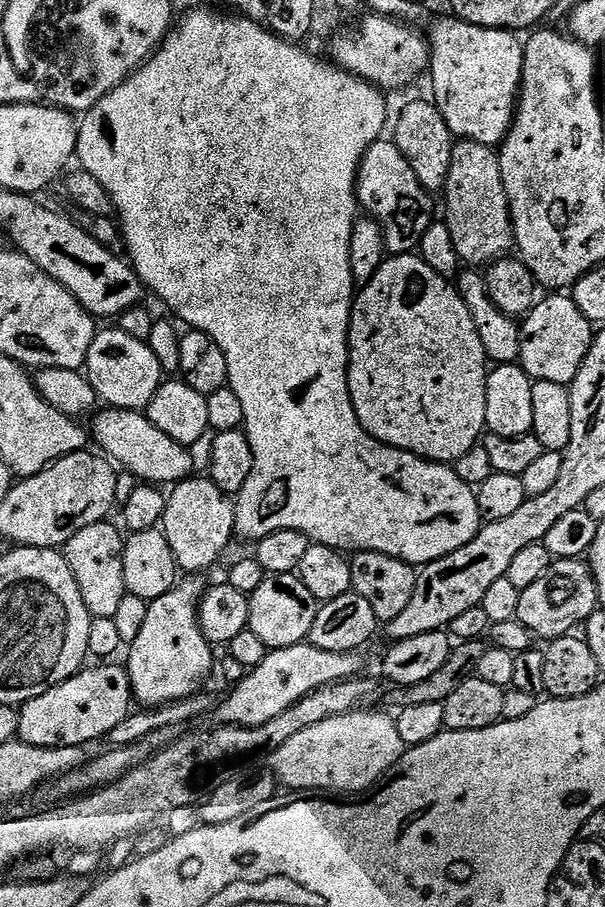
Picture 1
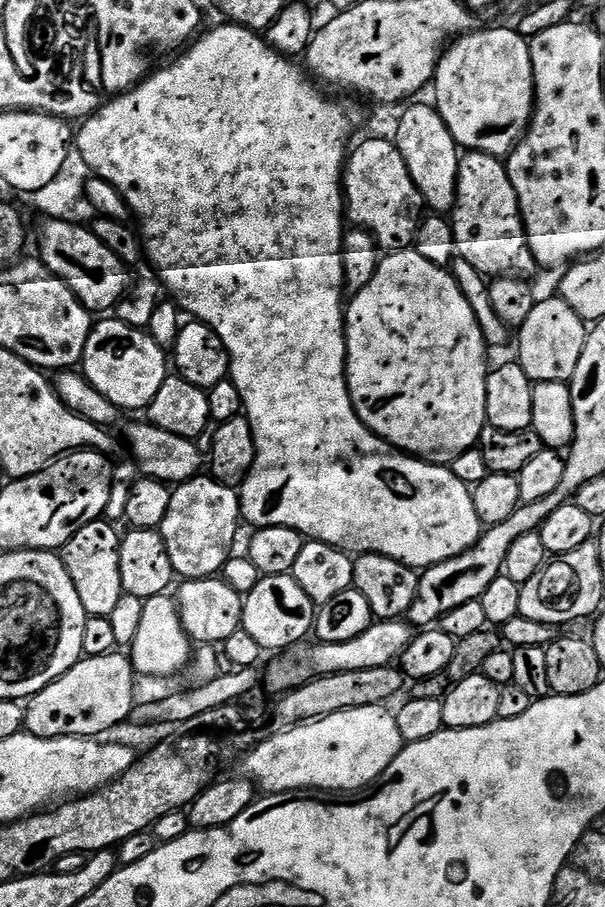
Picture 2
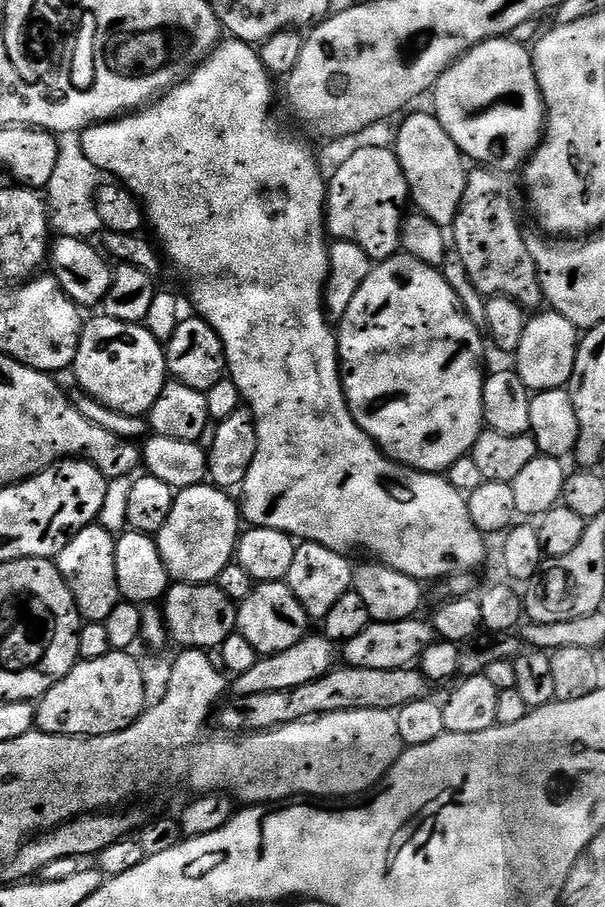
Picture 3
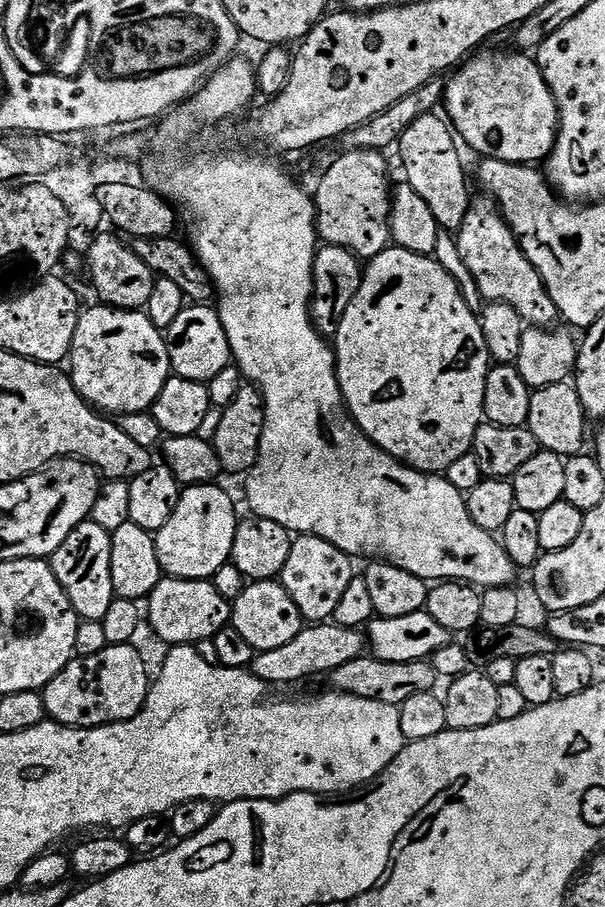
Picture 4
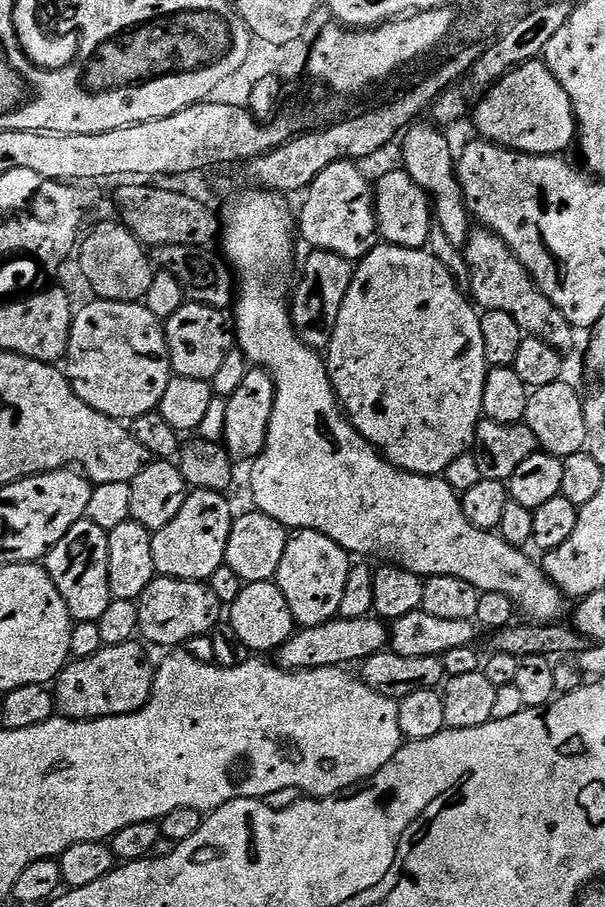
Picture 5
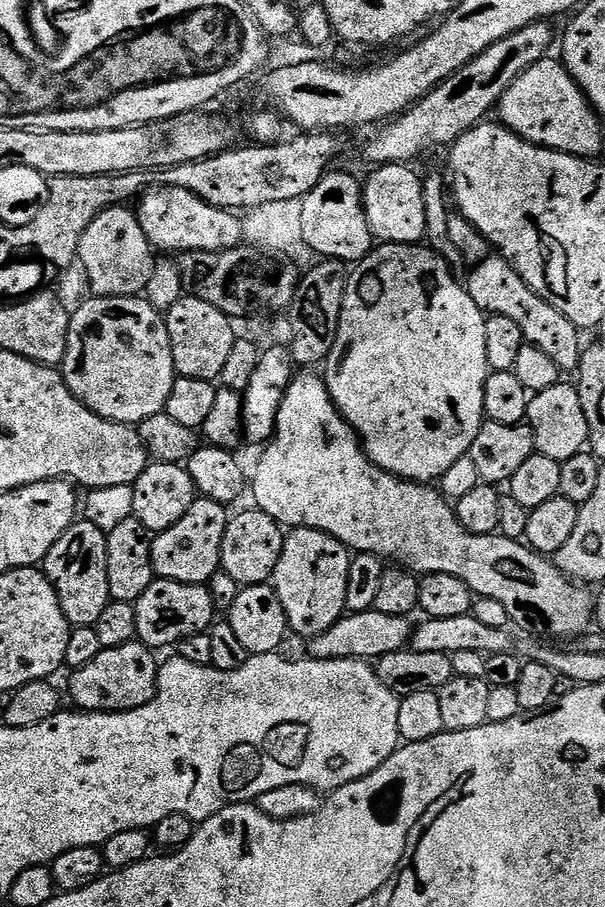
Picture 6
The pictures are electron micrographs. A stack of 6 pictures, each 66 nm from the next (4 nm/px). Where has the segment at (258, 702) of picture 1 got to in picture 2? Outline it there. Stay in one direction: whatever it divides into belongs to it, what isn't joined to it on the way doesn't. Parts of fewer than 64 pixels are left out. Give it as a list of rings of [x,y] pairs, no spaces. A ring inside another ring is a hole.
[[[403,619],[381,620],[374,622],[362,634],[358,634],[358,638],[350,638],[350,642],[330,642],[329,644],[312,642],[307,646],[297,647],[289,654],[273,659],[276,661],[268,669],[266,667],[263,669],[263,687],[268,687],[272,694],[279,694],[292,692],[298,686],[302,686],[319,676],[342,674],[346,670],[387,668],[399,661],[400,655],[406,650],[406,646],[410,646],[413,635],[413,625]]]

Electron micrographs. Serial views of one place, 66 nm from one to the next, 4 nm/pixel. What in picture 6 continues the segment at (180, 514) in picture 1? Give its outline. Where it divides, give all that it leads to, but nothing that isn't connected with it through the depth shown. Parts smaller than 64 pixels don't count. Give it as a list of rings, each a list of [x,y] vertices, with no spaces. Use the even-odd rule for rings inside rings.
[[[198,498],[190,510],[186,510],[186,514],[182,514],[182,518],[170,526],[170,530],[155,533],[151,537],[153,573],[161,580],[207,585],[212,575],[221,571],[222,538],[226,534],[229,519],[230,512],[225,505]]]

